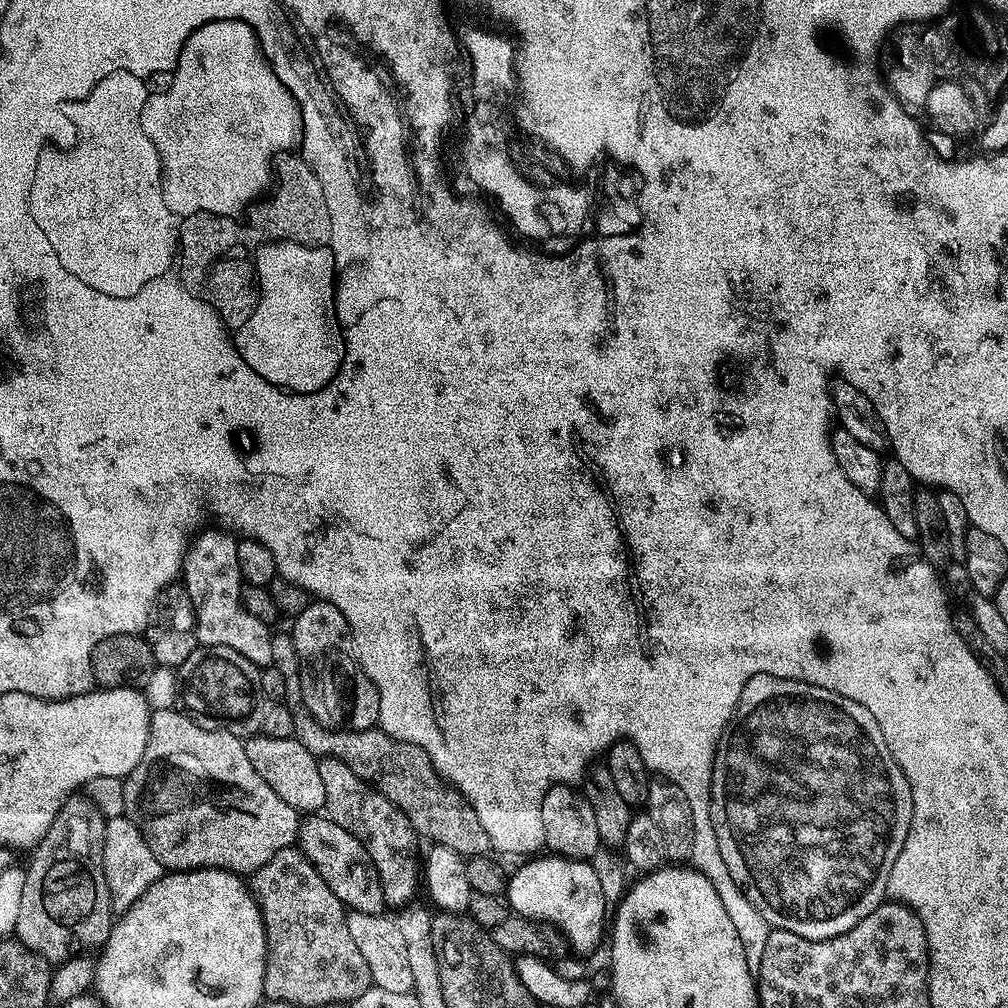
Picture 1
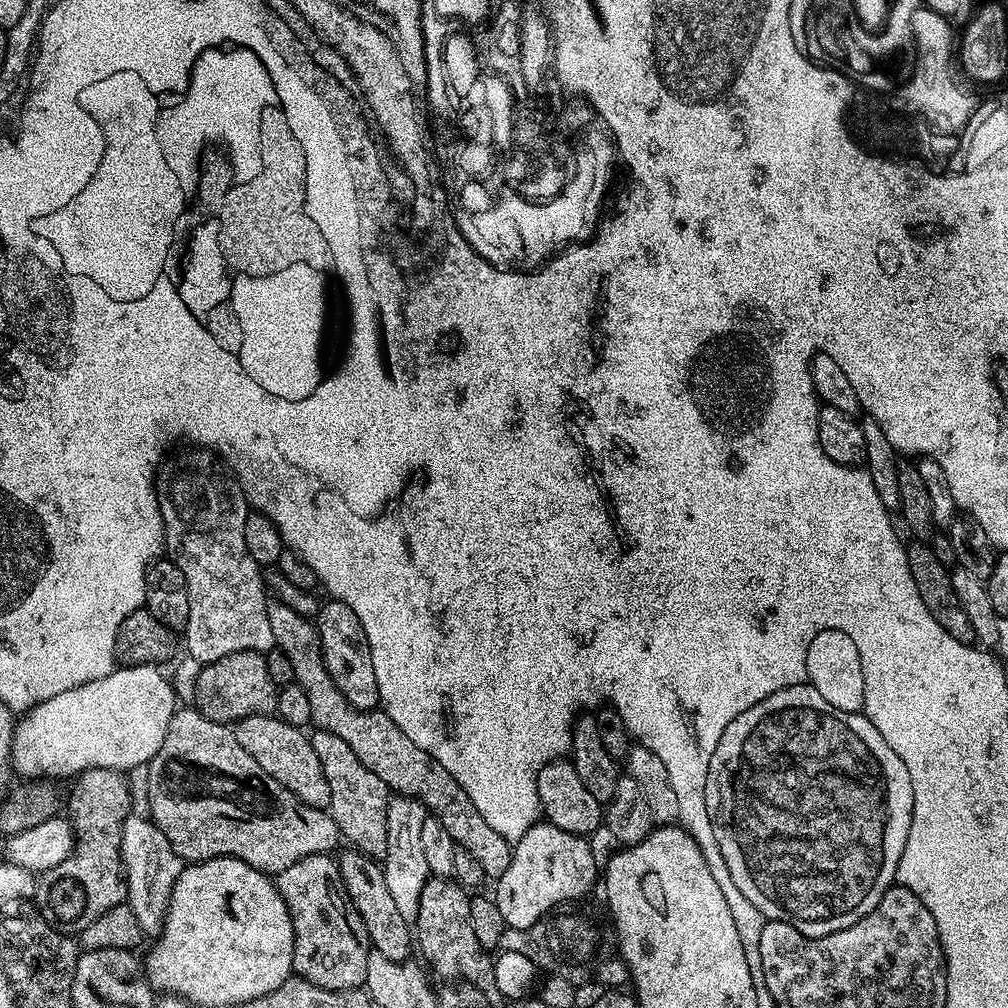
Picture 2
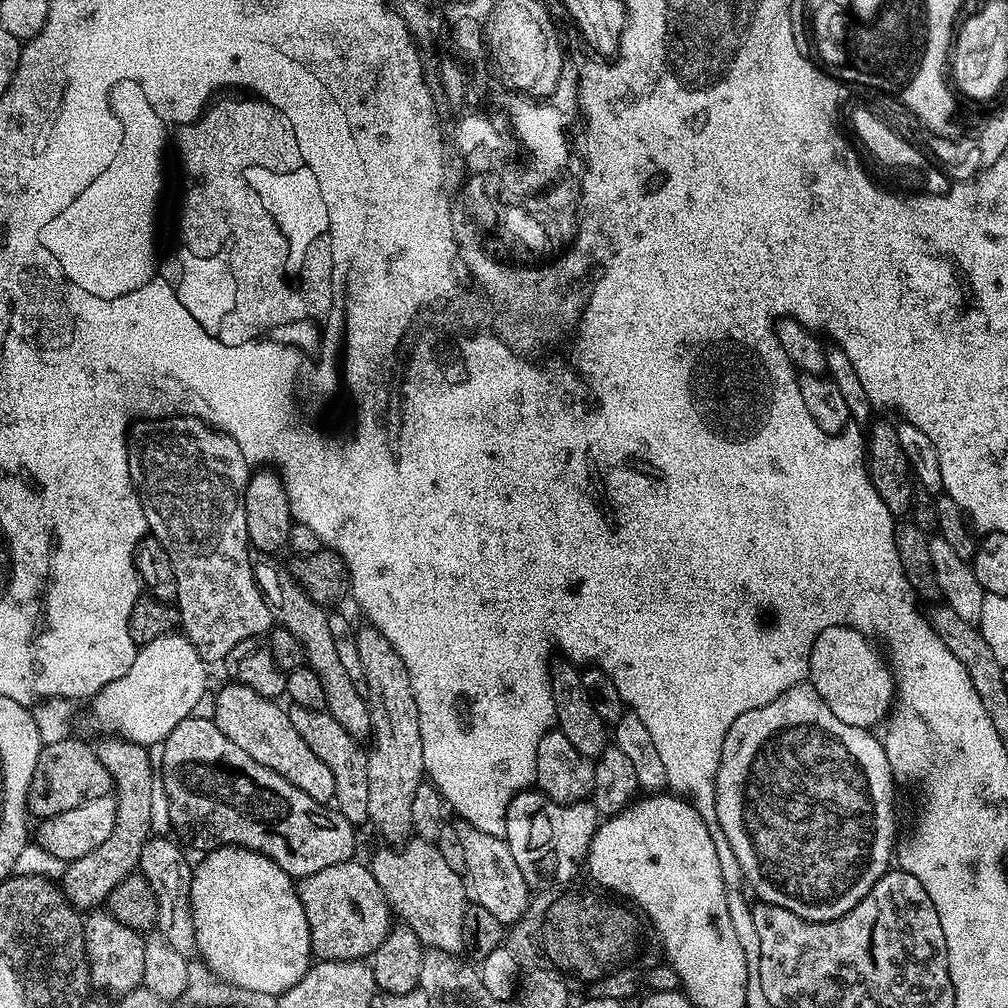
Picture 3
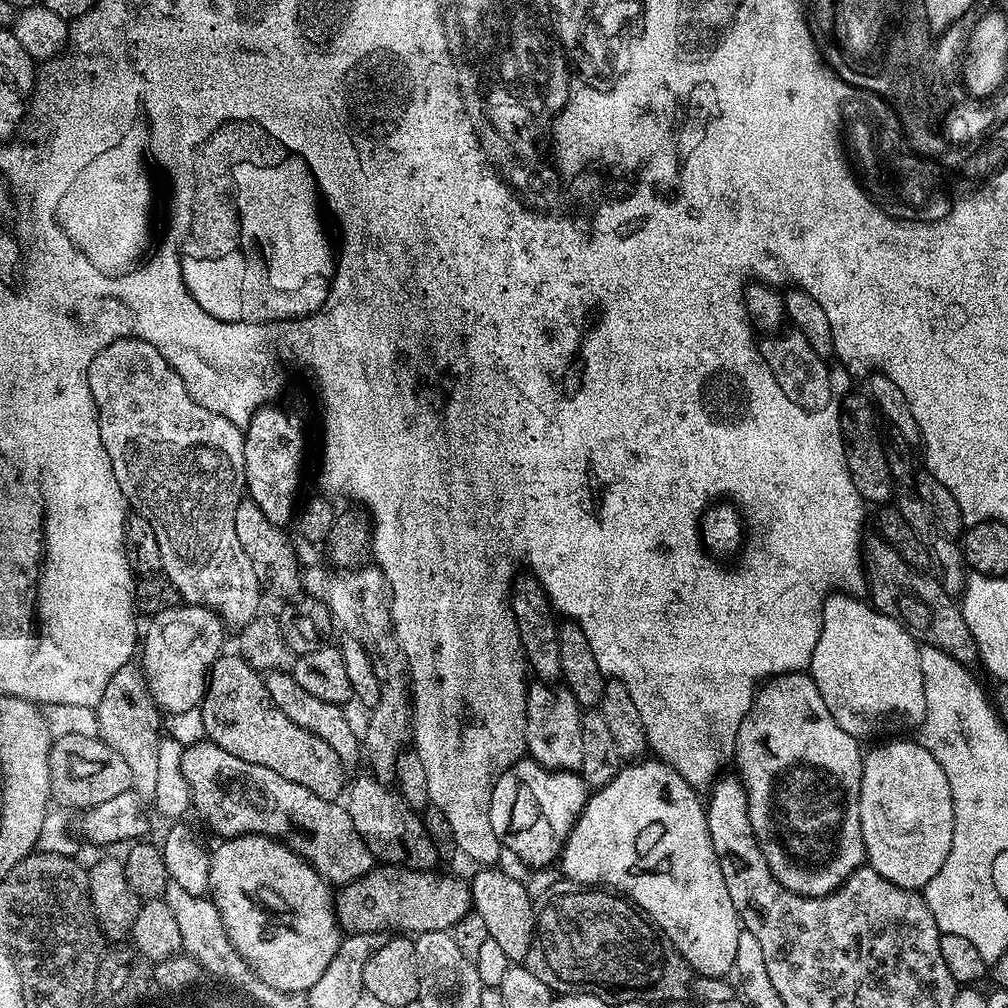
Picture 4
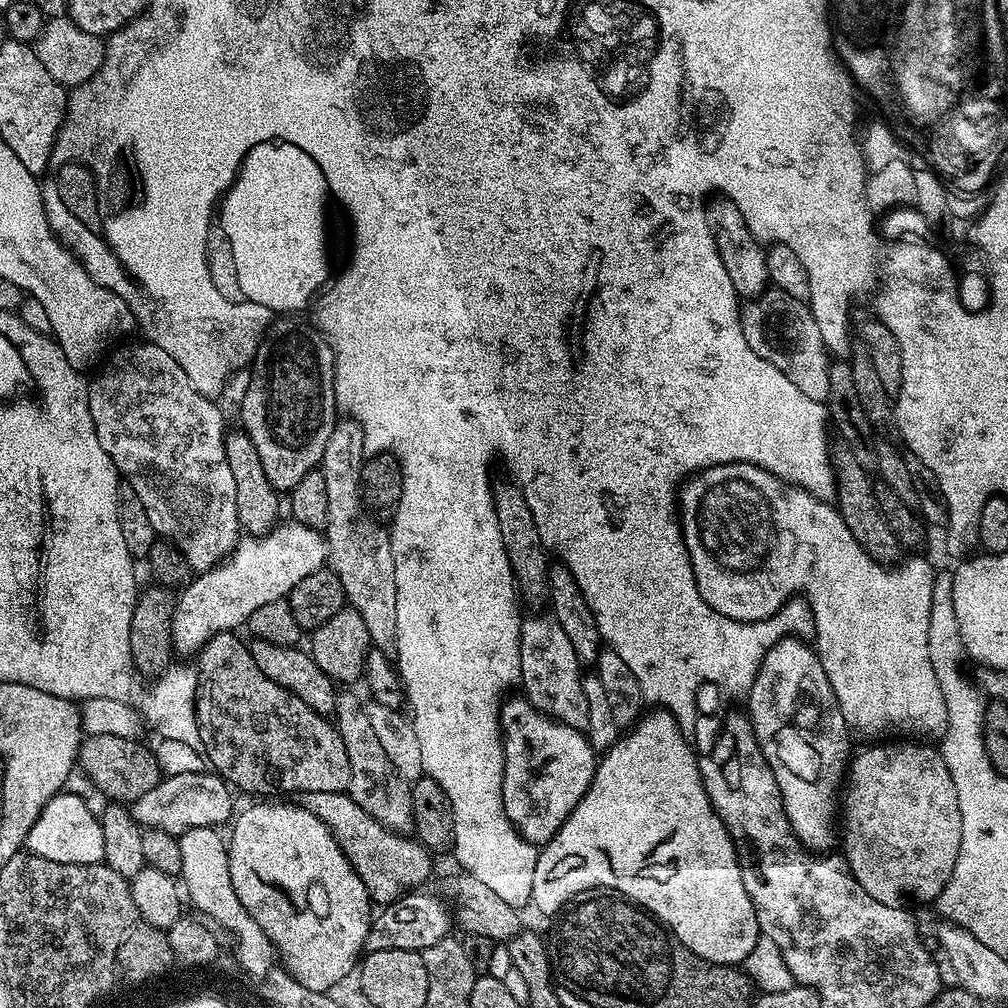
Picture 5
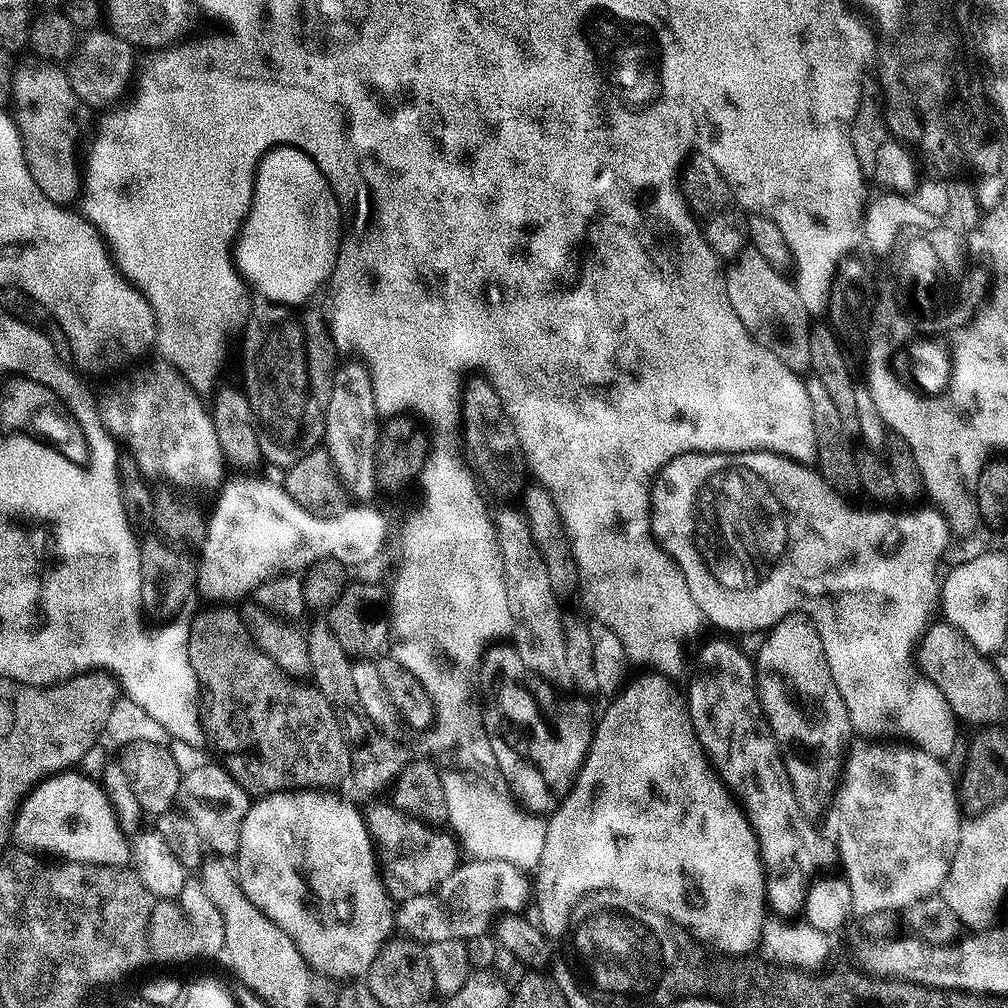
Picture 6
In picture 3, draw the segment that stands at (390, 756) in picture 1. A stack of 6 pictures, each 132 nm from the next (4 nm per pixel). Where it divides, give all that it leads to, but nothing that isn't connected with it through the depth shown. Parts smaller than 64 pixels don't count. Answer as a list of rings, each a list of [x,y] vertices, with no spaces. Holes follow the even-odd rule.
[[[257,555],[252,561],[252,573],[273,621],[279,627],[290,630],[290,634],[294,634],[294,638],[302,642],[304,663],[310,670],[314,670],[314,674],[318,674],[322,690],[326,693],[326,711],[334,718],[334,722],[342,725],[346,734],[350,734],[355,740],[363,741],[372,731],[368,702],[365,693],[353,682],[350,674],[346,674],[346,666],[342,666],[342,661],[338,658],[325,605],[312,601],[310,594],[299,584],[291,571],[285,566],[283,568],[271,555]],[[467,822],[457,823],[455,829],[466,853],[466,883],[471,899],[486,906],[486,910],[505,926],[515,924],[528,908],[530,889],[526,878],[522,878],[522,870],[518,870],[518,862],[514,862],[514,854],[510,854],[507,840],[503,836],[486,834]]]

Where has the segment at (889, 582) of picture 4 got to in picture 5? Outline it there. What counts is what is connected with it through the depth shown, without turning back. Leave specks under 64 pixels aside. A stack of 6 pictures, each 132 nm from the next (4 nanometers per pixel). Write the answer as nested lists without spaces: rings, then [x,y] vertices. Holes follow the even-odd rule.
[[[846,446],[831,453],[832,472],[836,476],[836,499],[834,507],[840,513],[842,522],[846,522],[846,530],[854,534],[858,546],[870,554],[878,563],[891,565],[899,561],[902,556],[902,545],[898,538],[894,538],[894,530],[886,526],[886,518],[882,518],[882,510],[878,510],[878,498],[874,487],[874,480],[868,477],[869,469],[858,462],[858,458]]]

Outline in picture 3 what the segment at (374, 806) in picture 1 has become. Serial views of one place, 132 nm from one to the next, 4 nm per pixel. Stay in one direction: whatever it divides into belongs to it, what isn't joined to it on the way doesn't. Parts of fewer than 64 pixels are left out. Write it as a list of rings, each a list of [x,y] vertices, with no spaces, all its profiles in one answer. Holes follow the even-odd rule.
[[[292,704],[287,709],[290,723],[298,735],[326,762],[330,775],[334,777],[334,807],[354,826],[369,823],[370,810],[370,778],[368,777],[368,753],[362,747],[361,741],[355,740],[346,730],[342,730],[339,722],[326,710],[306,710],[306,706]],[[360,747],[362,747],[360,749]]]

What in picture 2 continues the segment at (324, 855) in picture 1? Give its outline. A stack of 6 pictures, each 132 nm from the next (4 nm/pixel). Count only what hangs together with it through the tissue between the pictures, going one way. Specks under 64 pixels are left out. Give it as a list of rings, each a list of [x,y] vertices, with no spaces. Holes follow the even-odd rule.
[[[355,850],[347,851],[338,856],[342,882],[346,886],[346,894],[354,910],[358,910],[366,926],[371,947],[385,958],[407,961],[411,957],[408,955],[414,952],[414,932],[409,921],[402,918],[394,897],[390,895],[383,867],[371,856]]]

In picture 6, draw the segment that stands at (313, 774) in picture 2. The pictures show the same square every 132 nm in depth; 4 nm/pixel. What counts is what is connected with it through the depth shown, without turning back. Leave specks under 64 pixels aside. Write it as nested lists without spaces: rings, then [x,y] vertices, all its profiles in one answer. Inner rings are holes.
[[[214,606],[218,608],[204,608],[192,620],[192,625],[186,629],[188,638],[188,661],[190,666],[194,666],[194,674],[198,678],[198,686],[200,687],[200,719],[204,722],[204,734],[207,743],[212,744],[212,748],[217,752],[219,763],[227,772],[241,784],[244,789],[253,797],[269,796],[275,792],[298,792],[301,790],[336,790],[344,779],[352,776],[352,763],[350,762],[350,750],[348,743],[344,737],[344,730],[340,726],[340,720],[336,717],[336,711],[330,706],[330,702],[326,702],[326,698],[322,698],[322,694],[316,689],[316,685],[311,682],[305,682],[303,679],[295,676],[288,676],[278,666],[278,662],[274,662],[274,658],[270,658],[270,654],[266,654],[258,645],[250,630],[246,626],[246,622],[242,622],[239,611],[232,606]]]

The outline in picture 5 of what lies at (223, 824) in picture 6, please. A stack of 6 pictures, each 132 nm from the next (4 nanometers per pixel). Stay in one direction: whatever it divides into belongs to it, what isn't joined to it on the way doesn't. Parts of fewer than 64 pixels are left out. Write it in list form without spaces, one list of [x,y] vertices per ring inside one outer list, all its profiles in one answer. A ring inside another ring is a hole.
[[[215,771],[208,772],[176,772],[173,776],[165,775],[154,786],[154,790],[144,794],[142,798],[131,801],[130,811],[140,827],[161,828],[166,834],[179,838],[186,830],[195,828],[216,828],[220,824],[227,825],[233,819],[233,789],[224,777],[217,776]]]

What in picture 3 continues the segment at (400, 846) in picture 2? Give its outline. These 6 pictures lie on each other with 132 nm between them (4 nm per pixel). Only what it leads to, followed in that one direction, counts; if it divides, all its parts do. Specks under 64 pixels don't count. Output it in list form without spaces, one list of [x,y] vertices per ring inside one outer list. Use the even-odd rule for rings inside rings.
[[[371,626],[357,627],[356,645],[358,658],[362,658],[362,674],[364,675],[363,687],[366,689],[366,699],[370,710],[372,731],[370,741],[372,748],[368,753],[368,777],[370,778],[370,810],[368,819],[380,827],[380,832],[388,842],[403,842],[409,839],[412,832],[412,819],[410,809],[414,802],[414,790],[425,779],[424,759],[422,758],[422,734],[418,726],[418,702],[414,702],[414,694],[410,686],[410,674],[394,646],[386,642],[386,638],[377,628]]]

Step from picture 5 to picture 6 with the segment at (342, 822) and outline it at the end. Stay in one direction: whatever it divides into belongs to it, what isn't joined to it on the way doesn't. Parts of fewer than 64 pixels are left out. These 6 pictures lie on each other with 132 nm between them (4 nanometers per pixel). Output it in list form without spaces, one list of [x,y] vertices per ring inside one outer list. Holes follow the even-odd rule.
[[[391,802],[370,805],[366,808],[366,819],[382,859],[384,884],[393,901],[431,896],[462,863],[461,845],[451,831],[440,832],[444,830],[398,810]]]

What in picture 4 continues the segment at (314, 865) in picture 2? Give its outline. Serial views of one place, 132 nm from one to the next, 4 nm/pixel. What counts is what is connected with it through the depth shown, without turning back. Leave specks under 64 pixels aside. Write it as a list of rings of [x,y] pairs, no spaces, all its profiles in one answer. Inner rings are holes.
[[[376,866],[362,878],[343,885],[335,893],[336,921],[345,933],[383,932],[385,934],[419,934],[447,932],[474,908],[469,881],[456,876],[435,876],[432,870],[403,866]]]

